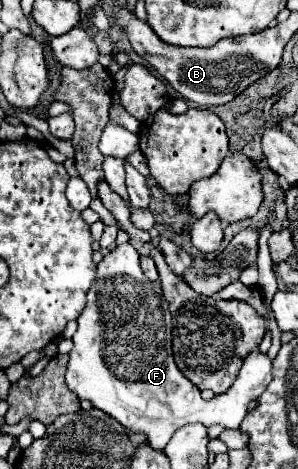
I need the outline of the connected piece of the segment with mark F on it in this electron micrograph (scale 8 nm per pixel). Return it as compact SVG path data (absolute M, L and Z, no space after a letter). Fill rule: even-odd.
M117 245L103 261L97 265L97 275L93 287L87 293L87 307L81 311L77 319L77 331L73 335L73 349L69 353L69 365L65 373L67 387L79 397L93 403L93 407L105 411L113 419L117 419L127 431L145 433L149 437L149 445L155 451L163 451L169 443L171 435L187 425L201 423L205 427L221 425L225 429L239 429L243 417L247 415L247 407L251 401L259 399L271 381L271 359L267 353L259 349L247 353L243 359L243 367L235 379L235 383L227 389L227 393L215 395L211 401L205 401L199 395L199 389L179 371L173 359L171 349L171 311L165 301L163 291L157 291L155 283L149 281L139 263L141 255L131 245Z

